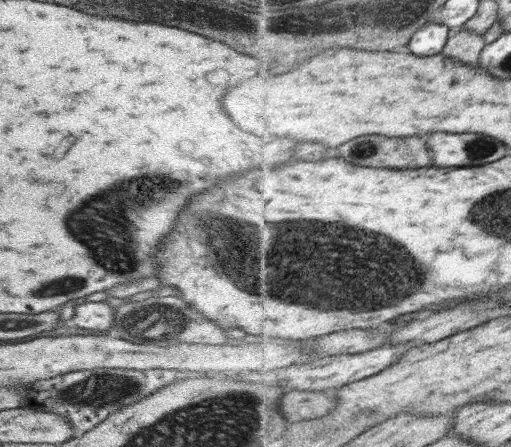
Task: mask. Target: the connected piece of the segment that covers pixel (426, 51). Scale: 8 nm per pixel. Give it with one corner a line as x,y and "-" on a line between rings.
428,21
411,38
408,47
411,53
419,57
441,54
450,39
447,35
449,35
448,25

